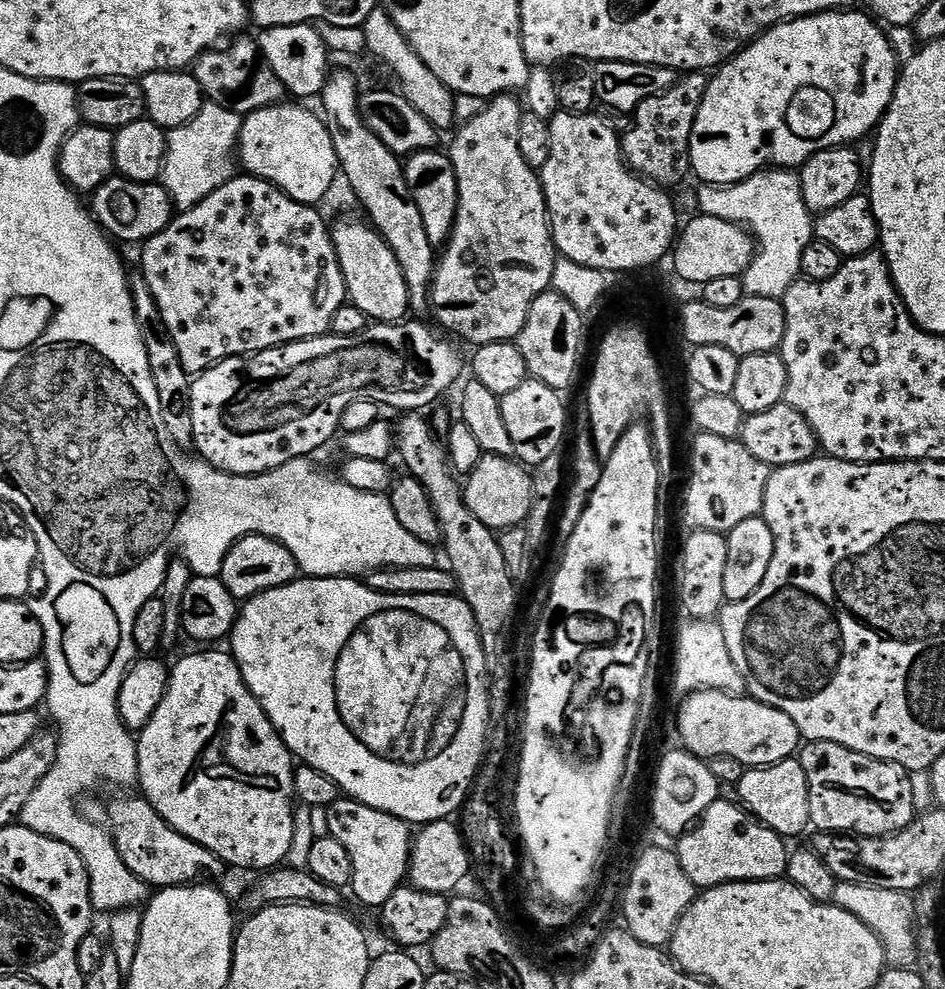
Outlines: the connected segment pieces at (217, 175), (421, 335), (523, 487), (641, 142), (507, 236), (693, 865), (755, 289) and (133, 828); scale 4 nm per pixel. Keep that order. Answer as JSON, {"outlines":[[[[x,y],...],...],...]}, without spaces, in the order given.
{"outlines":[[[[206,102],[202,110],[186,126],[178,126],[168,132],[168,149],[164,159],[164,168],[160,172],[159,183],[170,194],[173,209],[177,213],[188,212],[198,202],[210,198],[214,190],[226,186],[238,174],[238,145],[240,142],[240,131],[244,125],[244,116],[234,110],[226,110],[226,106]]],[[[377,323],[375,326],[369,326],[363,332],[353,336],[325,334],[315,336],[312,340],[296,340],[292,344],[284,344],[280,348],[253,352],[250,356],[235,356],[201,372],[192,381],[192,409],[194,410],[194,438],[192,443],[200,459],[223,472],[238,474],[239,476],[257,476],[263,472],[273,472],[278,466],[289,464],[292,460],[303,460],[311,457],[313,455],[311,452],[316,452],[323,444],[330,443],[332,435],[341,431],[342,414],[346,414],[346,406],[350,406],[350,402],[372,400],[385,409],[424,410],[420,408],[430,407],[459,378],[460,352],[451,344],[451,342],[453,343],[451,339],[448,339],[449,341],[439,340],[426,325],[408,323]]],[[[481,455],[478,466],[463,485],[466,506],[488,528],[507,530],[521,527],[532,509],[532,478],[529,469],[507,456]]],[[[703,71],[689,72],[662,94],[646,98],[638,105],[630,130],[622,136],[624,163],[633,172],[661,186],[680,184],[690,176],[690,134],[694,134],[694,118],[698,118],[698,106],[702,106],[708,81]]],[[[505,94],[489,99],[484,105],[482,114],[478,118],[469,120],[459,125],[460,133],[452,140],[452,165],[458,178],[458,214],[454,222],[452,237],[448,243],[443,245],[442,255],[435,265],[435,276],[432,280],[431,288],[431,311],[436,311],[436,320],[444,328],[449,328],[453,332],[453,337],[461,336],[464,340],[469,340],[472,346],[481,344],[493,344],[494,342],[512,342],[515,341],[516,335],[526,326],[526,314],[530,314],[530,306],[538,294],[549,291],[552,288],[552,275],[554,266],[558,259],[556,243],[552,241],[552,224],[548,221],[548,207],[544,197],[544,188],[540,184],[540,177],[537,169],[532,168],[522,158],[522,150],[518,150],[518,126],[522,115],[522,107],[516,101],[517,97],[512,94]]],[[[717,798],[705,810],[698,823],[691,830],[683,833],[675,845],[674,851],[682,862],[682,870],[694,882],[697,889],[717,888],[719,884],[737,884],[740,880],[779,880],[787,873],[789,845],[785,837],[779,836],[774,830],[761,824],[751,812],[745,810],[739,803]]],[[[773,168],[762,172],[755,172],[741,184],[726,184],[723,186],[704,186],[699,189],[699,211],[705,216],[722,218],[731,224],[739,224],[754,237],[758,245],[758,254],[752,257],[752,265],[743,274],[744,291],[749,296],[758,298],[774,298],[780,300],[786,290],[795,284],[800,276],[802,266],[802,250],[814,238],[814,216],[809,212],[806,202],[802,198],[802,186],[799,175],[787,168]]],[[[128,796],[125,800],[116,800],[108,808],[107,827],[116,843],[122,862],[149,889],[183,888],[189,884],[207,878],[212,882],[220,882],[226,871],[224,861],[218,859],[206,846],[186,838],[178,830],[174,830],[154,810],[154,806],[143,798]]]]}

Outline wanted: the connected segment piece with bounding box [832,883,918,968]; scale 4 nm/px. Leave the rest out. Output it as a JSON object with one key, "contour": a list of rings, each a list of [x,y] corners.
{"contour":[[[837,883],[832,903],[854,914],[858,922],[866,925],[882,942],[885,961],[894,968],[915,968],[918,946],[916,945],[916,901],[907,892],[878,890],[870,886]]]}

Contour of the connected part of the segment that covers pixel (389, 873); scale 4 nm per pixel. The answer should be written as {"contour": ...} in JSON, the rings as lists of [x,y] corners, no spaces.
{"contour":[[[342,798],[331,804],[328,807],[328,821],[328,835],[338,838],[338,842],[350,850],[350,858],[354,862],[350,892],[366,907],[383,909],[390,894],[394,894],[394,890],[405,883],[414,839],[413,829],[406,821],[351,798]]]}

